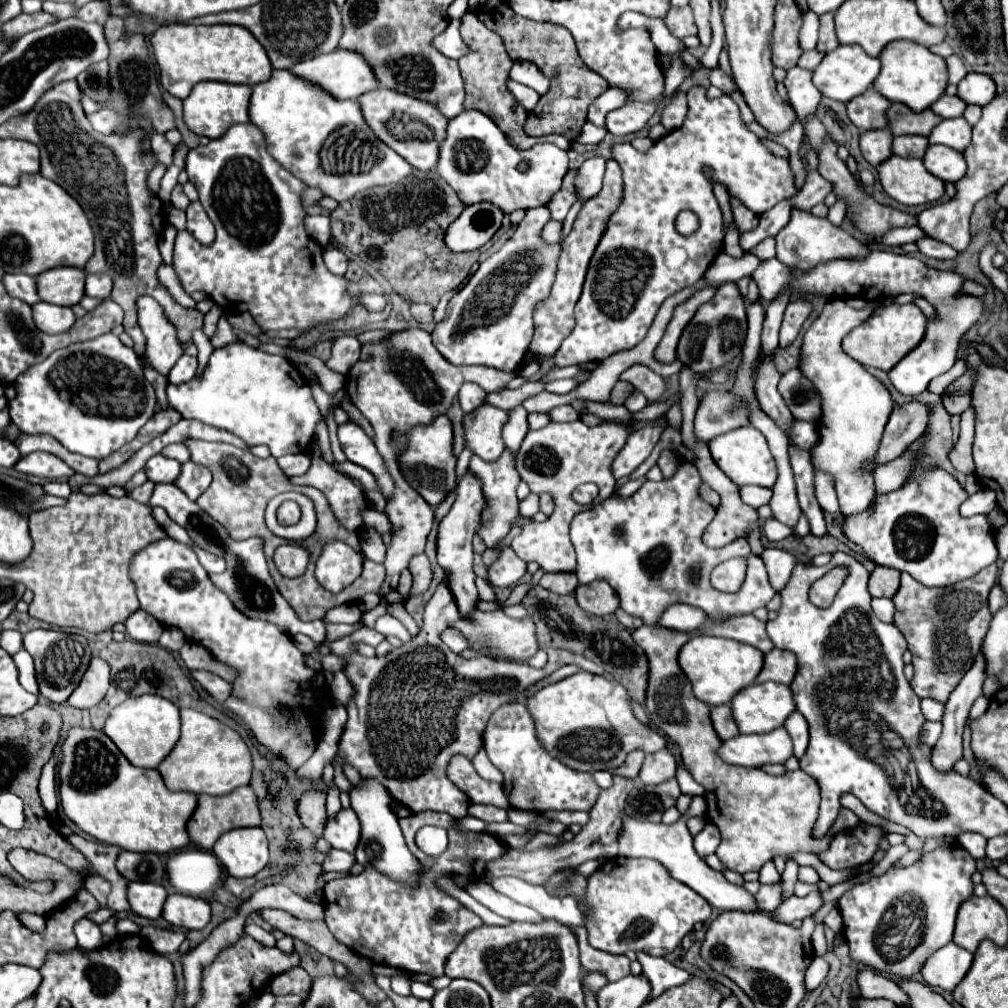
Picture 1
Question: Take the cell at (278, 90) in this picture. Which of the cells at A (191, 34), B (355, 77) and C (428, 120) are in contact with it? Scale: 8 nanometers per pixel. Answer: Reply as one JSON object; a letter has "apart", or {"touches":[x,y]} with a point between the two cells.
{"A":{"touches":[265,80]},"B":{"touches":[321,87]},"C":{"touches":[382,140]}}

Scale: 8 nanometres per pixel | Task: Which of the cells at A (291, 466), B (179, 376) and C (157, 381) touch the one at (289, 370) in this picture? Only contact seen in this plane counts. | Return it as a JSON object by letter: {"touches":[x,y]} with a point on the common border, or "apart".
{"A":{"touches":[290,453]},"B":{"touches":[182,382]},"C":{"touches":[167,396]}}

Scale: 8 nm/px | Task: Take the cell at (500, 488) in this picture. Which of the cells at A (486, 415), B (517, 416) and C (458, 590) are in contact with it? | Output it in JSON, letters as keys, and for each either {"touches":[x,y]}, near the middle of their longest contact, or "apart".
{"A":{"touches":[487,460]},"B":{"touches":[511,452]},"C":{"touches":[483,496]}}

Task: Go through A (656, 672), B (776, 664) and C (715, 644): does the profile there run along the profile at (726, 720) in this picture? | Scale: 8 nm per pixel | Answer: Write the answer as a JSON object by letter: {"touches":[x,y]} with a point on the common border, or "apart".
{"A":{"touches":[713,726]},"B":"apart","C":{"touches":[720,704]}}

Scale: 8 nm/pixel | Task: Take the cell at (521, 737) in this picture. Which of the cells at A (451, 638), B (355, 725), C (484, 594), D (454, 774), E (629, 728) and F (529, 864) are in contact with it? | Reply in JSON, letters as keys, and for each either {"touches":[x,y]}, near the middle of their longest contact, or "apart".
{"A":"apart","B":{"touches":[490,717]},"C":"apart","D":{"touches":[505,796]},"E":{"touches":[544,745]},"F":{"touches":[595,802]}}

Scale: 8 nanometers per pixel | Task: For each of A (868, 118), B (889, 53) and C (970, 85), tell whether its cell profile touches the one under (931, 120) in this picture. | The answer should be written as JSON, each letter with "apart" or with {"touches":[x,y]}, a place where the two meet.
{"A":{"touches":[886,114]},"B":{"touches":[910,107]},"C":"apart"}

